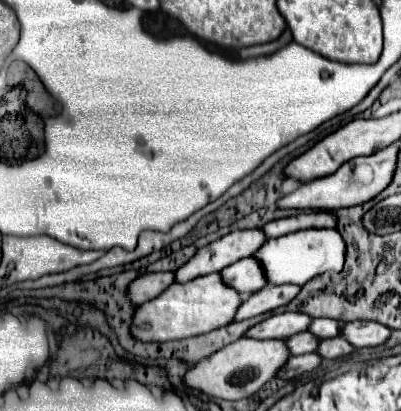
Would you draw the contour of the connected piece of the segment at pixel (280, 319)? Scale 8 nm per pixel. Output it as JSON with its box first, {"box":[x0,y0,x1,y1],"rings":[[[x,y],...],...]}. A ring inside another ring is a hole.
{"box":[245,312,311,340],"rings":[[[283,312],[283,314],[273,314],[269,318],[265,318],[263,322],[255,324],[253,328],[249,328],[245,332],[245,338],[263,338],[263,340],[285,340],[287,336],[293,336],[297,332],[307,330],[311,318],[307,314],[299,314],[299,312]]]}

